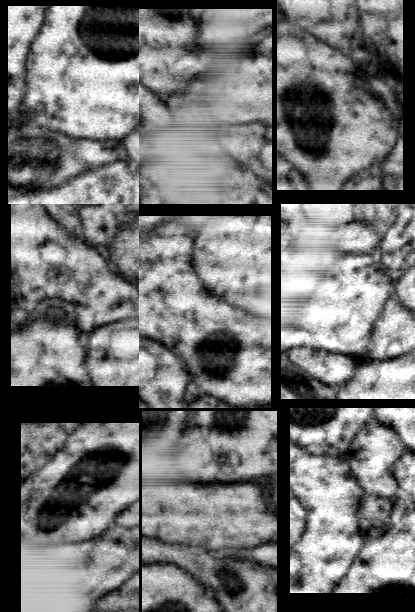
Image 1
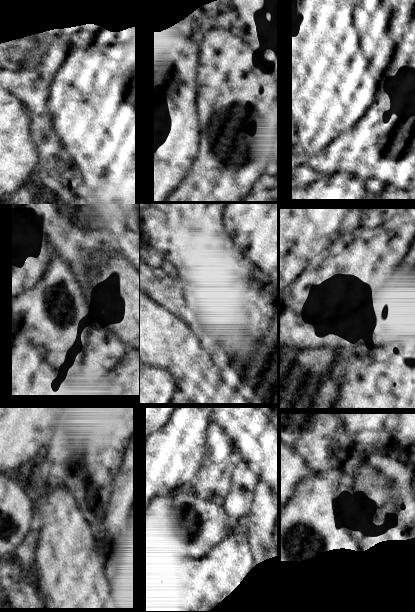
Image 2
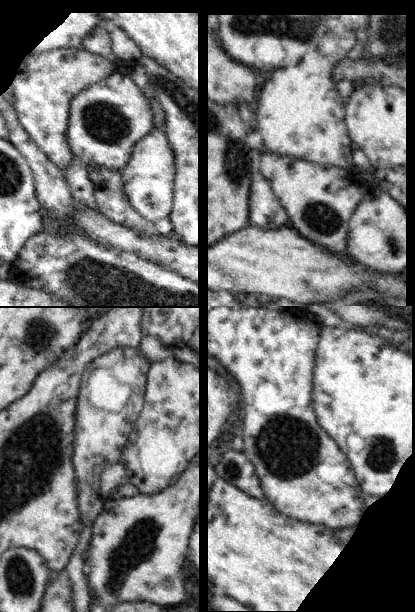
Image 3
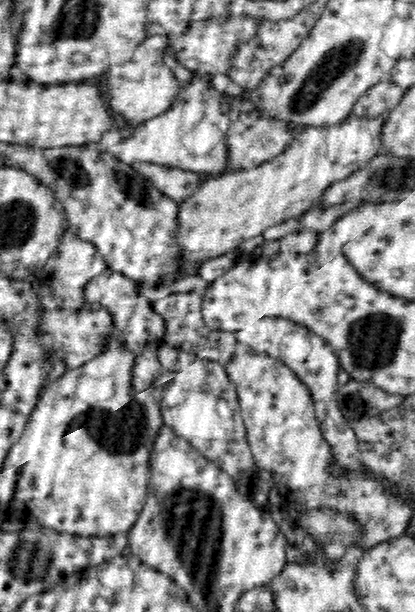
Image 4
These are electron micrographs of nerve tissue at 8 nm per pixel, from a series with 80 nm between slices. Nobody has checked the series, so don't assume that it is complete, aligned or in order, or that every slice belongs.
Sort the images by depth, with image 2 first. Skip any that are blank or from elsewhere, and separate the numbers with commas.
2, 3, 4, 1

